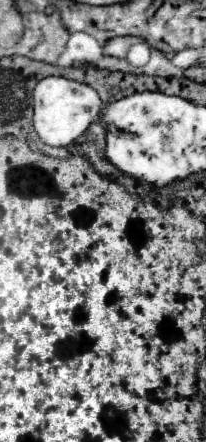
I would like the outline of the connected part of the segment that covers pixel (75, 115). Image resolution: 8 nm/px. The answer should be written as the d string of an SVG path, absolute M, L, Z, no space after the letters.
M46 77L38 81L34 87L32 105L34 105L34 129L38 137L46 145L56 145L56 147L60 145L64 147L76 141L100 115L100 107L104 107L98 99L98 93L90 85L64 77Z

